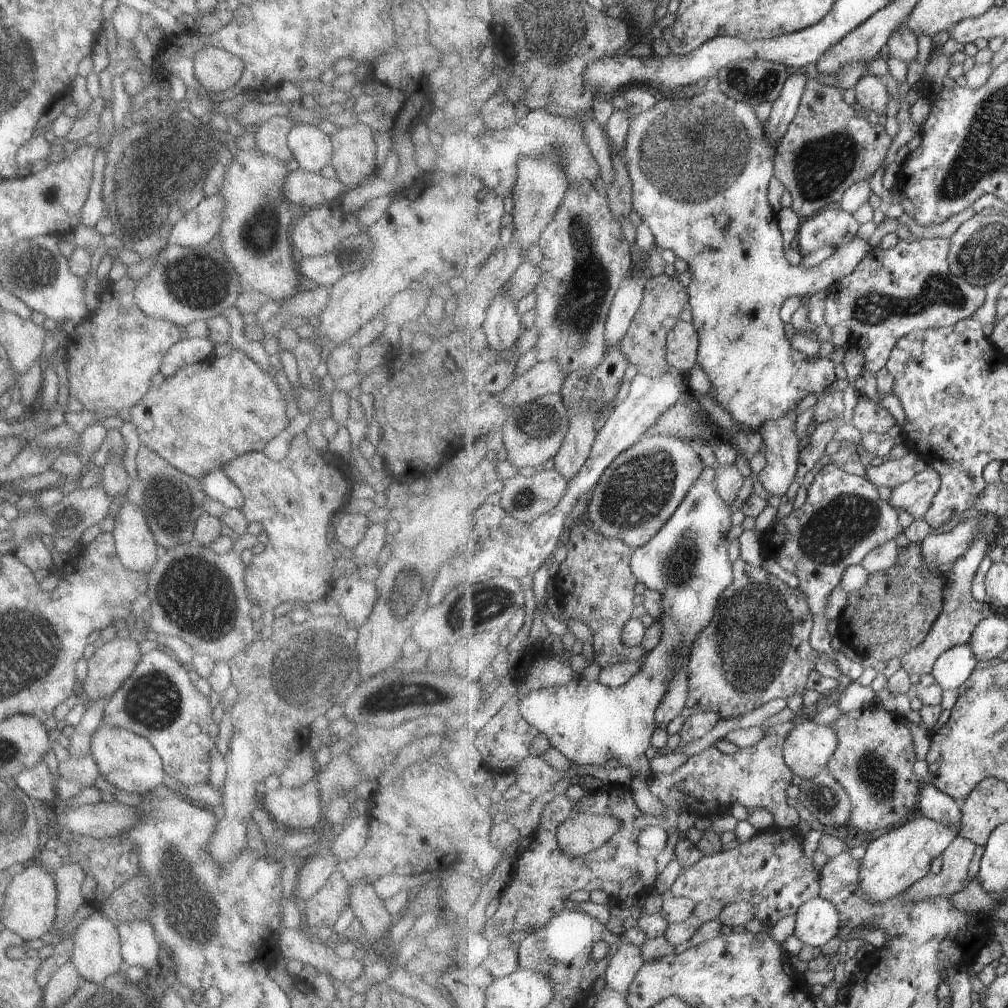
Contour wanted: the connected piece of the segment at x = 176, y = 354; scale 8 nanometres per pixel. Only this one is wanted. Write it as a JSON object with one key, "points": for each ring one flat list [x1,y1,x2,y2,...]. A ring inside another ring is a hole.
{"points":[[188,337,179,339,163,356,159,372,165,377,173,374,179,366,190,365,209,358,214,344,206,337]]}

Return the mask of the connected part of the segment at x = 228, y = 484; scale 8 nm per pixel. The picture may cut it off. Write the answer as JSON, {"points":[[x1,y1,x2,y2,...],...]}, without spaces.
{"points":[[221,468,210,470,198,479,199,489,206,497,217,500,227,509,239,509,243,502,240,490,224,475]]}

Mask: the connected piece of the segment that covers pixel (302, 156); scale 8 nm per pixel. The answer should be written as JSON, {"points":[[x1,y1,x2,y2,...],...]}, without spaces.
{"points":[[293,124,286,134,286,143,290,153,298,164,298,168,307,172,317,173,320,168,330,164,332,153,331,136,321,132,315,124]]}

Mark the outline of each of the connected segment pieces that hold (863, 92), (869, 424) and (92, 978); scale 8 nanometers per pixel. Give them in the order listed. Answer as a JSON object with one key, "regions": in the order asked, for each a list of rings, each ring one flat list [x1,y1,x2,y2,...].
{"regions":[[[865,75,855,86,856,102,865,112,873,110,882,120,887,114,887,104,891,95,883,78,876,78,874,75]],[[861,396,853,411,852,424,861,433,888,433,897,420,879,402]],[[92,911,80,923,71,934,72,953,69,962,79,973,79,976,93,984,101,984,107,977,115,974,124,967,119,952,119,941,116,926,111,924,103,915]]]}

